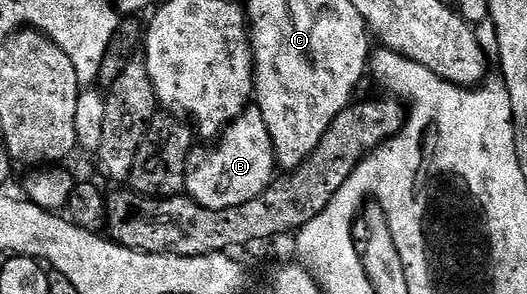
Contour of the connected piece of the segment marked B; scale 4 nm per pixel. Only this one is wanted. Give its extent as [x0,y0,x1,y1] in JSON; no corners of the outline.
[184,107,278,211]

